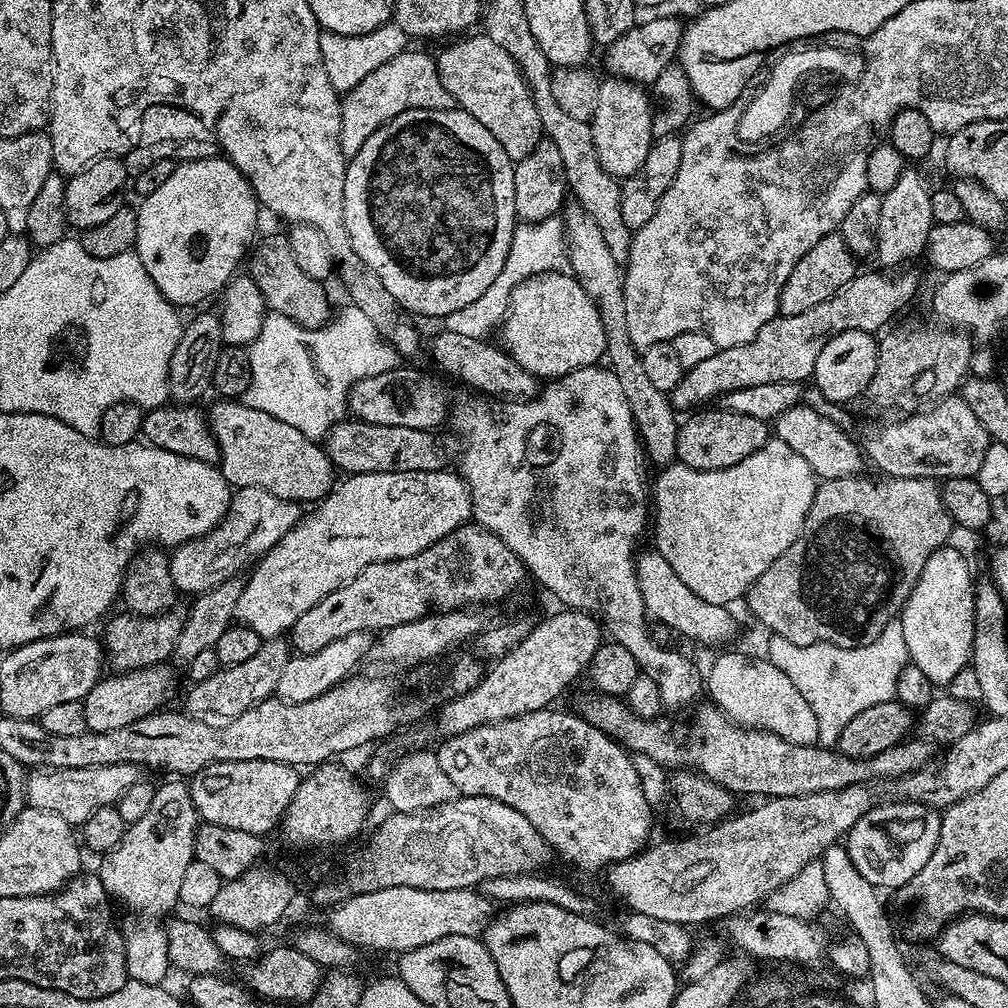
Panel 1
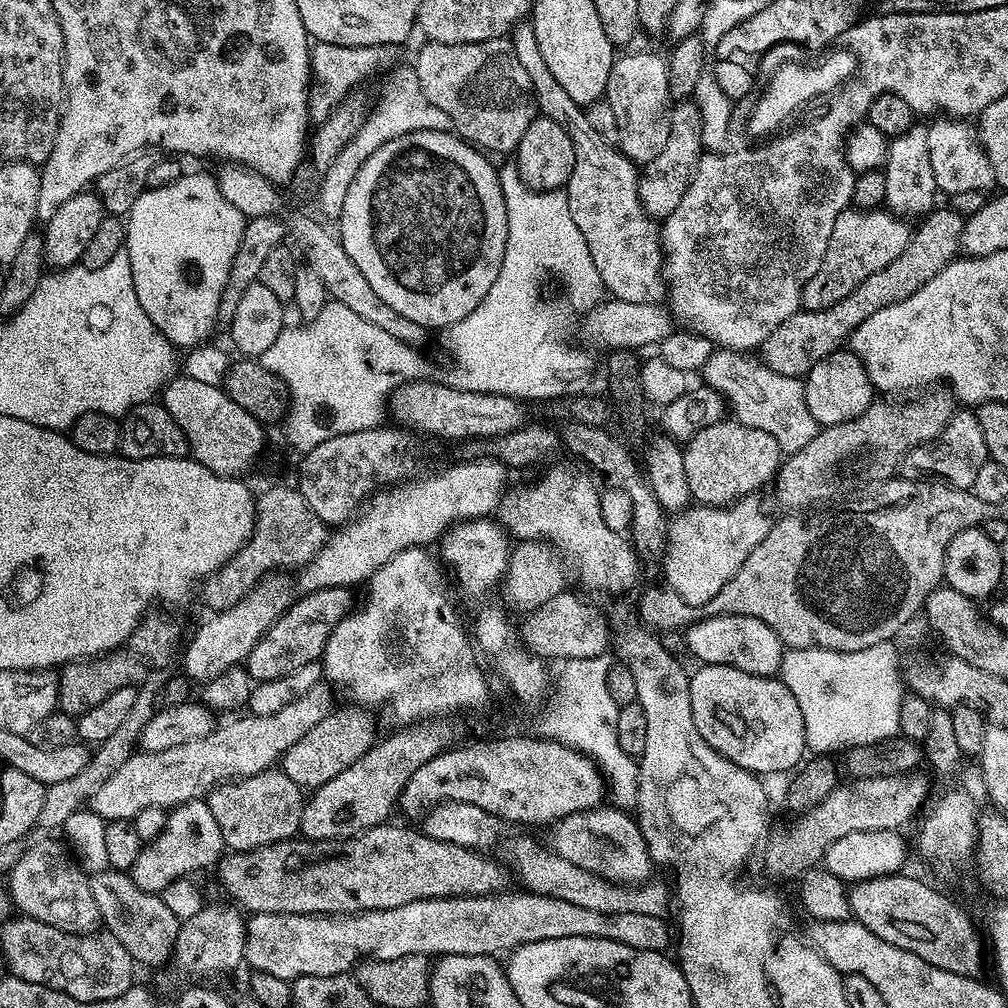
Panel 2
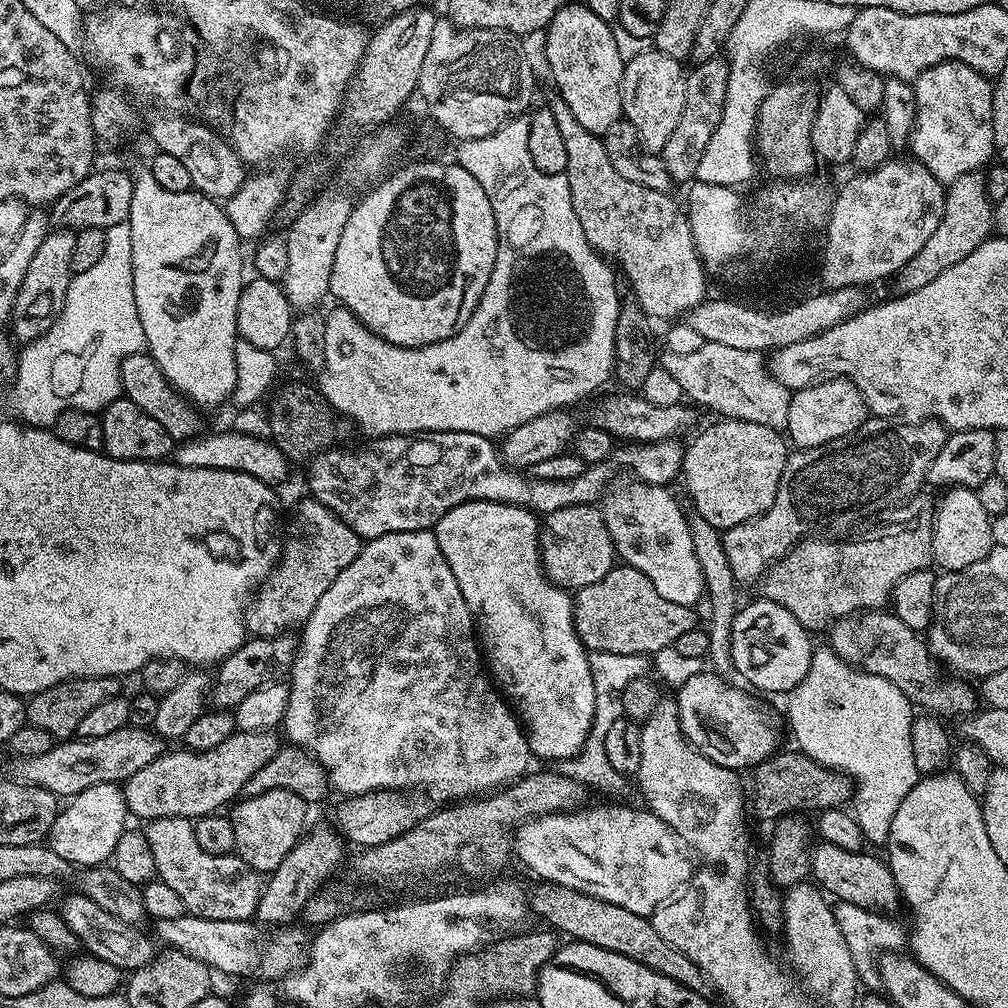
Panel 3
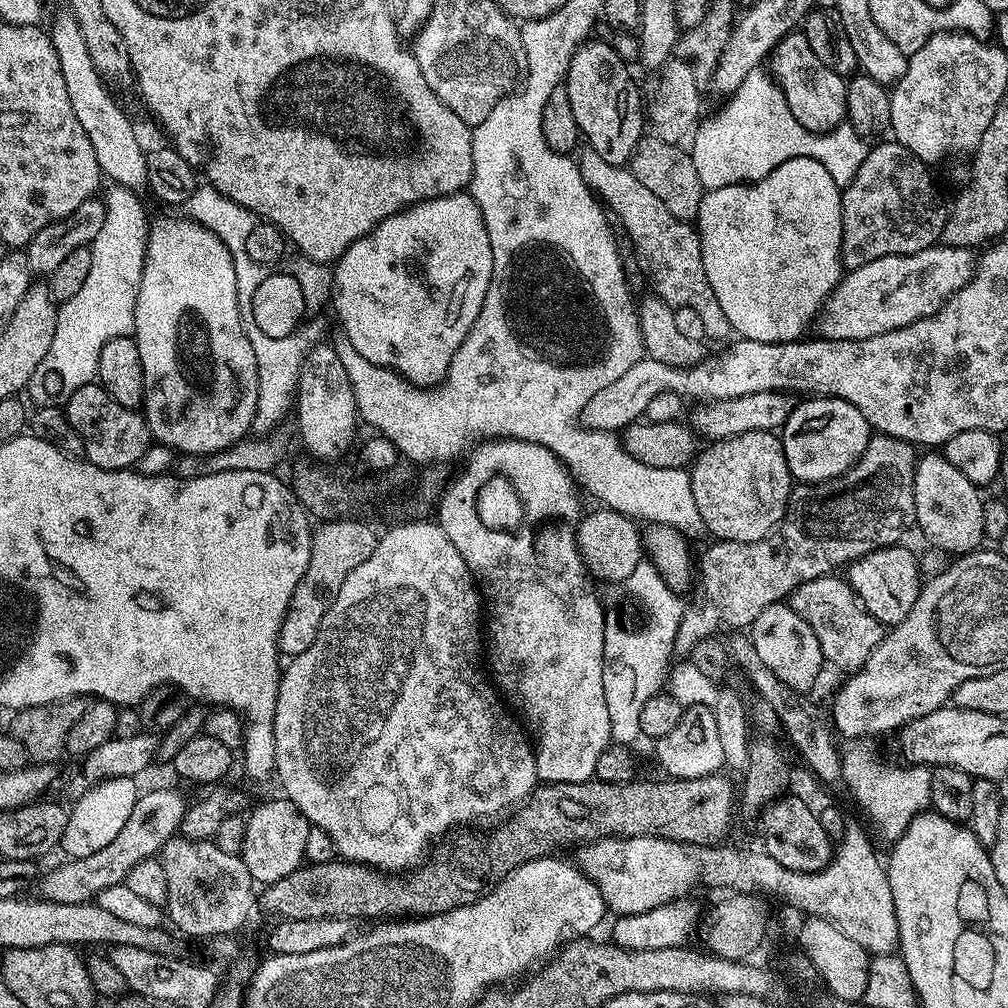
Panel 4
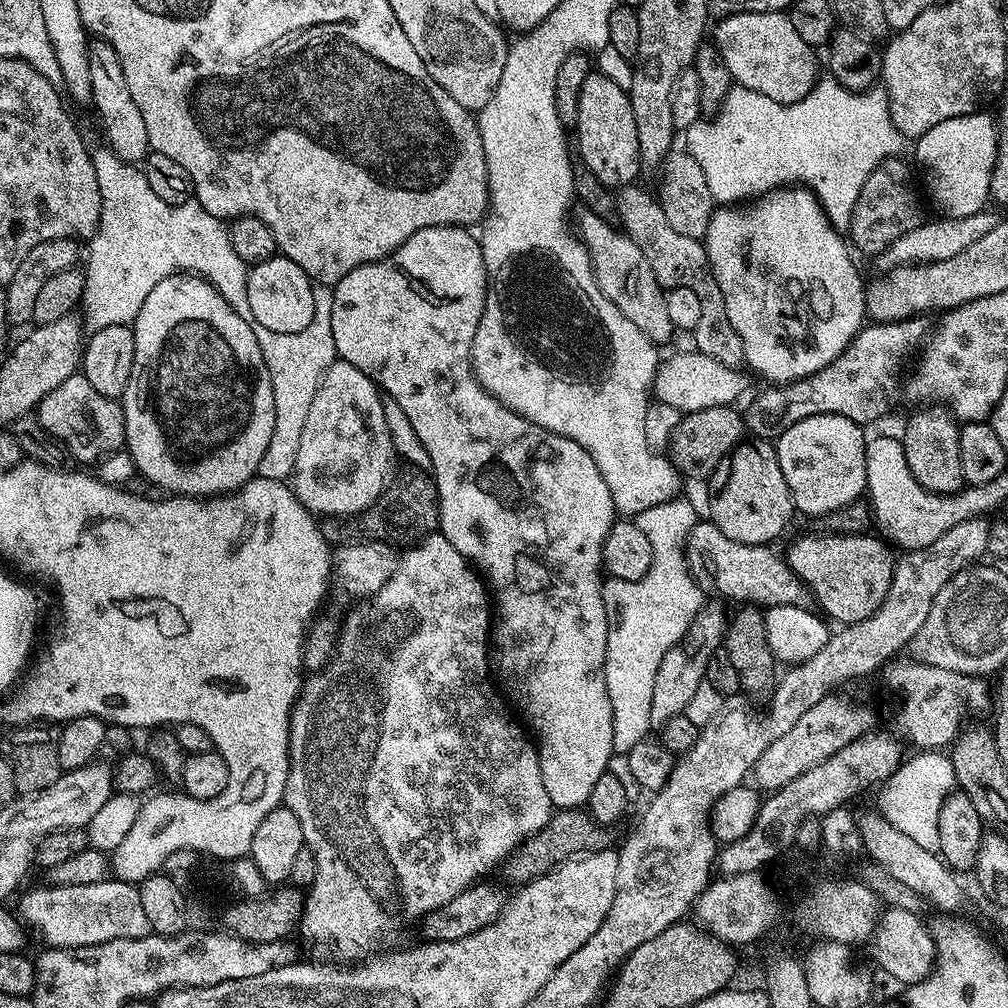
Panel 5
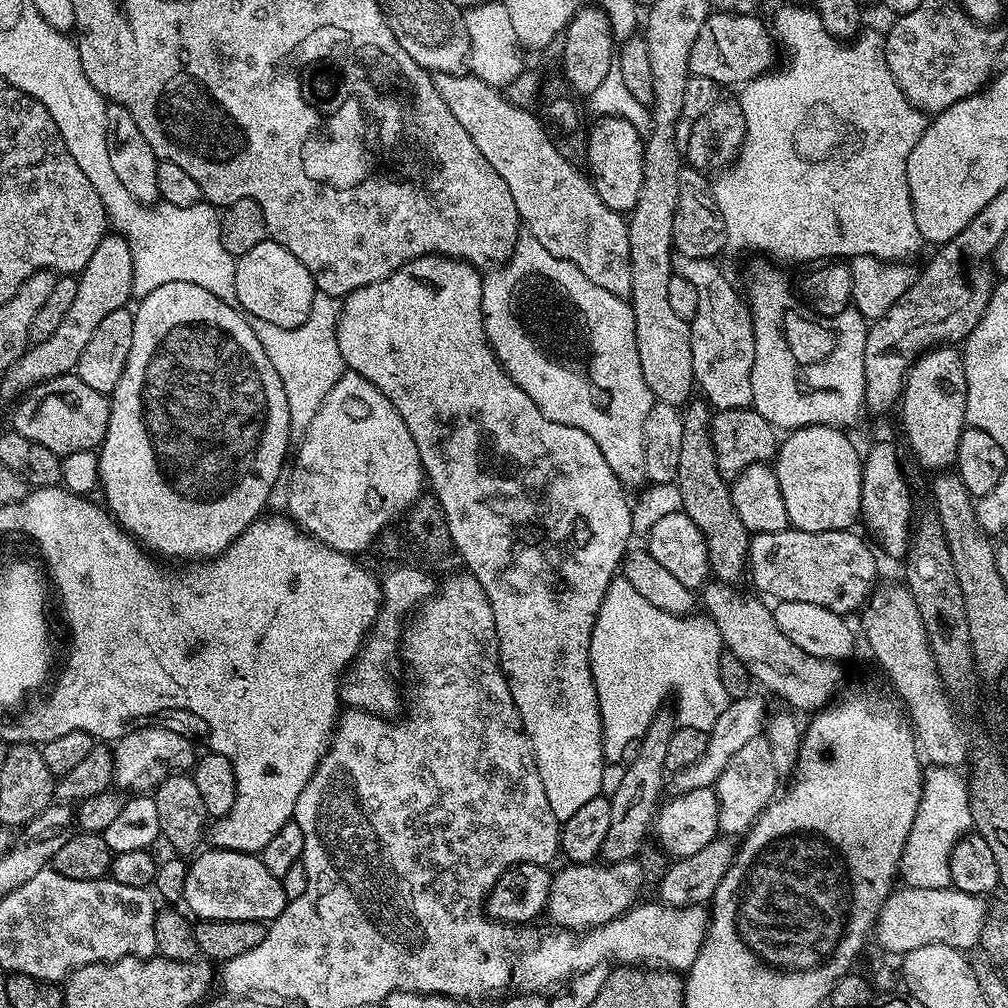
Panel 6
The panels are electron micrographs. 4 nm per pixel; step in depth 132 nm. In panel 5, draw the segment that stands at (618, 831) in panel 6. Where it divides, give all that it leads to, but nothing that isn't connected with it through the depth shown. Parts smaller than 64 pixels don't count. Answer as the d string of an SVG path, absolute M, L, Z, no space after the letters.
M705 606L700 609L680 643L669 650L666 658L662 658L662 666L658 666L658 674L654 674L654 698L650 698L653 729L659 730L670 718L685 715L701 684L705 683L708 660L717 655L718 649L725 643L725 629L726 614L724 616L723 610Z

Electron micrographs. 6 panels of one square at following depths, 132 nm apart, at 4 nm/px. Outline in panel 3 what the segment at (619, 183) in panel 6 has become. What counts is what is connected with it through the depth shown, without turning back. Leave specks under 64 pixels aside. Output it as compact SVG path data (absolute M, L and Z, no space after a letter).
M569 2L554 14L554 18L549 22L544 36L544 60L548 63L548 72L552 75L552 80L556 83L559 99L570 106L570 114L586 126L586 130L602 134L614 126L614 122L622 119L622 74L626 63L626 56L620 53L620 44L616 41L617 33L612 33L613 25L609 21L598 18L594 10L590 10L582 2Z

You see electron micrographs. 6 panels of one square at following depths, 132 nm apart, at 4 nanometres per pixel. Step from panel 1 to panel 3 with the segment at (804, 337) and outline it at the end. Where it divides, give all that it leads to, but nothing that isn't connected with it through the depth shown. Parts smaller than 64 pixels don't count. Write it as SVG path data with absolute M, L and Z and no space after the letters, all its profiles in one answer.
M983 171L962 174L962 178L947 185L942 222L938 222L938 230L930 234L926 246L922 246L922 250L918 250L918 254L914 254L914 258L910 258L910 262L906 262L906 266L898 274L899 291L905 293L922 290L922 286L934 282L934 278L938 278L942 270L950 270L950 266L958 266L958 262L962 262L966 254L974 254L974 250L978 250L978 246L982 246L982 242L993 235L993 211L993 202L986 194Z

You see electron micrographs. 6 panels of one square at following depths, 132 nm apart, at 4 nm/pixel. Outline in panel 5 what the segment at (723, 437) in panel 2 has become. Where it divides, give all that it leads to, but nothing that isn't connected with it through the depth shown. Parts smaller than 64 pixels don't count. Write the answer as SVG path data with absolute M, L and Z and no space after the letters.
M748 438L739 443L732 451L724 456L707 481L708 512L713 524L726 534L726 538L734 538L734 542L743 544L771 545L775 536L784 532L784 527L794 517L794 505L790 486L786 486L786 477L782 475L782 466L778 466L778 454L775 443L759 438Z

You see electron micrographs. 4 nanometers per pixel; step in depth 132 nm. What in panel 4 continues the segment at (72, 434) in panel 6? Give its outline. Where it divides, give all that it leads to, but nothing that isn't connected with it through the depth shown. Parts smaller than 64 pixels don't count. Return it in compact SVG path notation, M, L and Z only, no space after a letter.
M93 382L74 390L63 409L70 426L74 426L78 438L82 438L88 463L102 470L123 472L135 469L137 462L154 442L143 415L135 408L119 404L99 383Z

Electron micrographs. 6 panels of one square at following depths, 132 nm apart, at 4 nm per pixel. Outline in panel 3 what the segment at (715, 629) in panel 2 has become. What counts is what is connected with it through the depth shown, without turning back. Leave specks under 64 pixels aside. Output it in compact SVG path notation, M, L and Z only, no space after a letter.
M757 598L753 604L746 603L739 609L733 622L732 637L730 638L730 654L733 656L734 666L737 668L737 677L748 684L753 684L760 692L792 692L810 670L812 653L814 651L813 637L801 629L798 618L790 614L773 600Z

